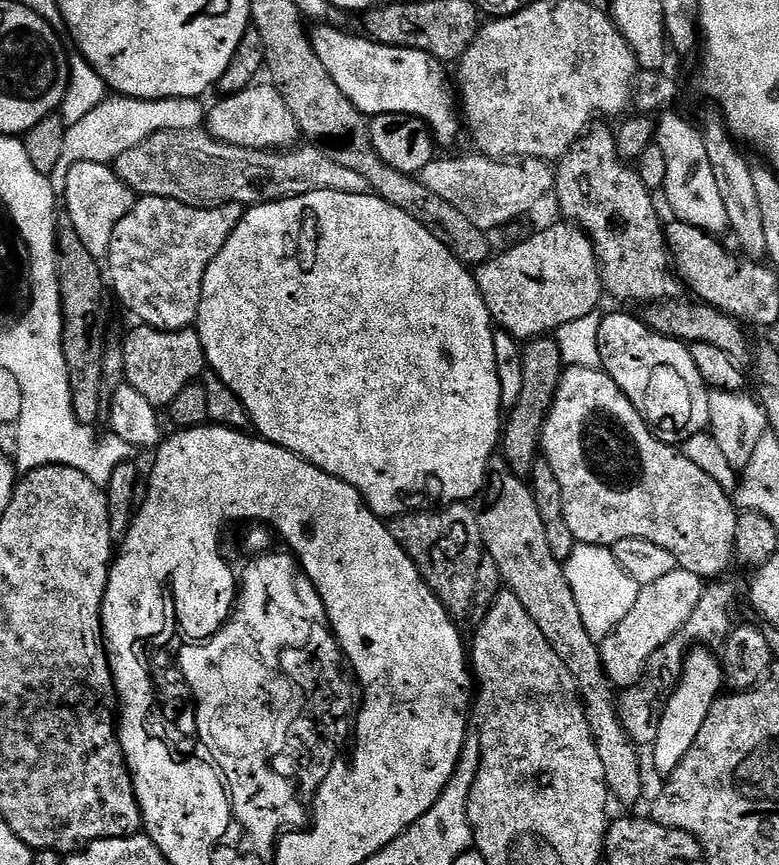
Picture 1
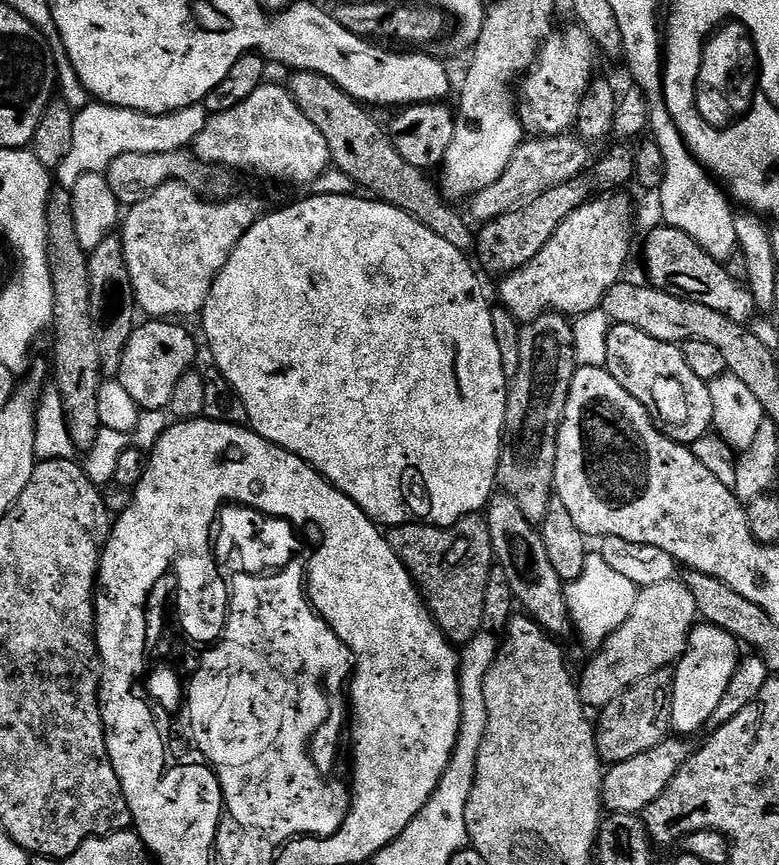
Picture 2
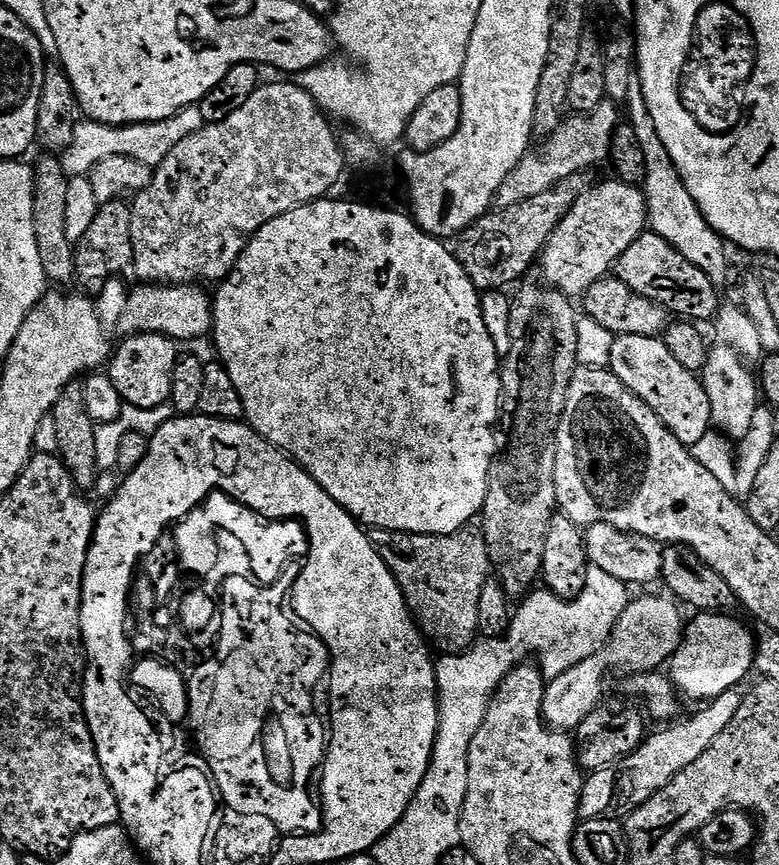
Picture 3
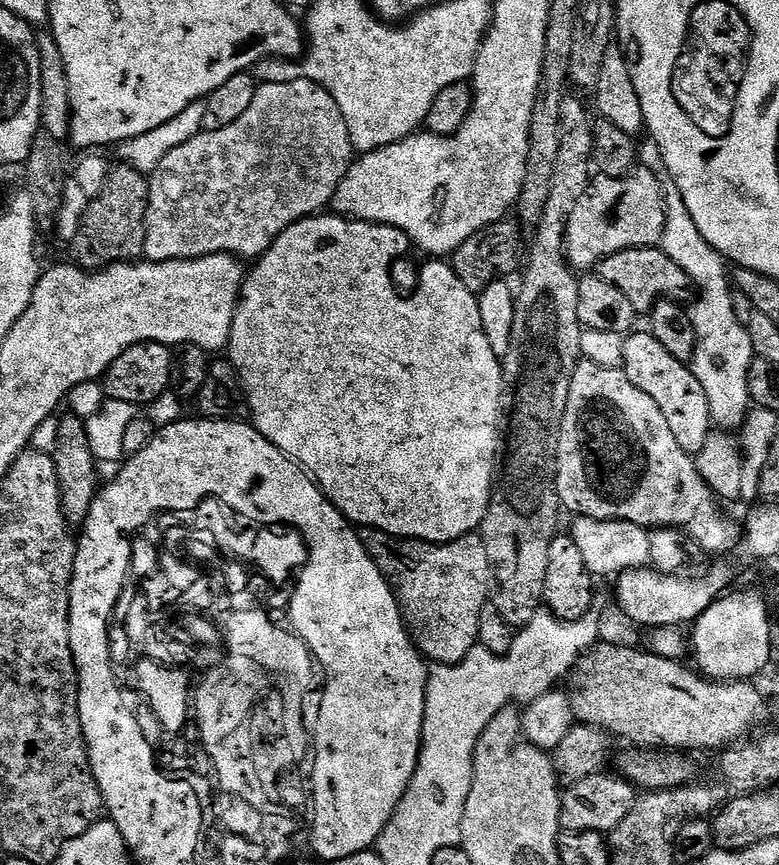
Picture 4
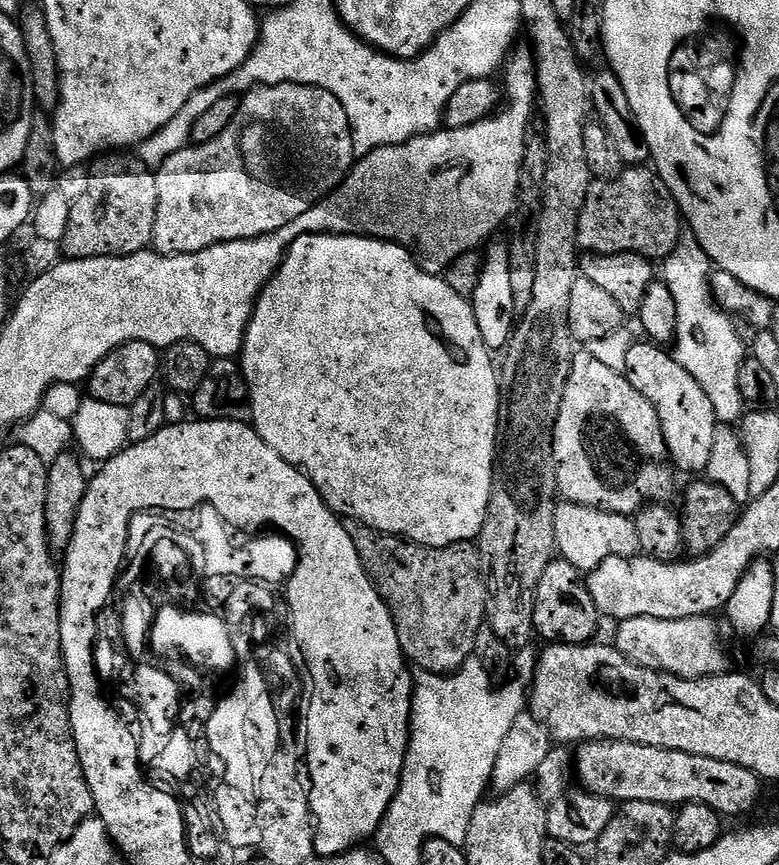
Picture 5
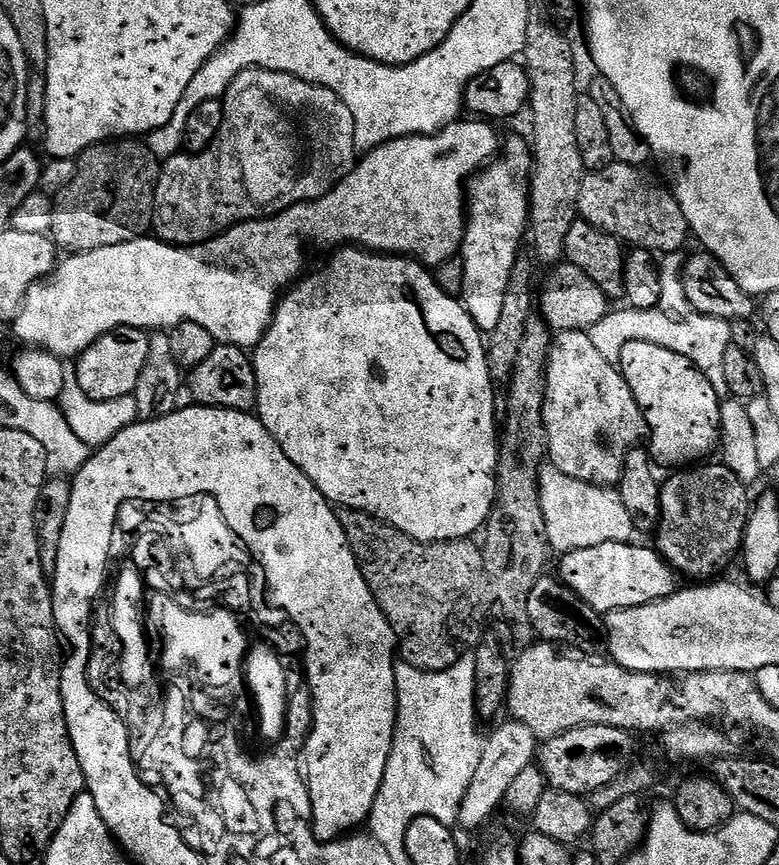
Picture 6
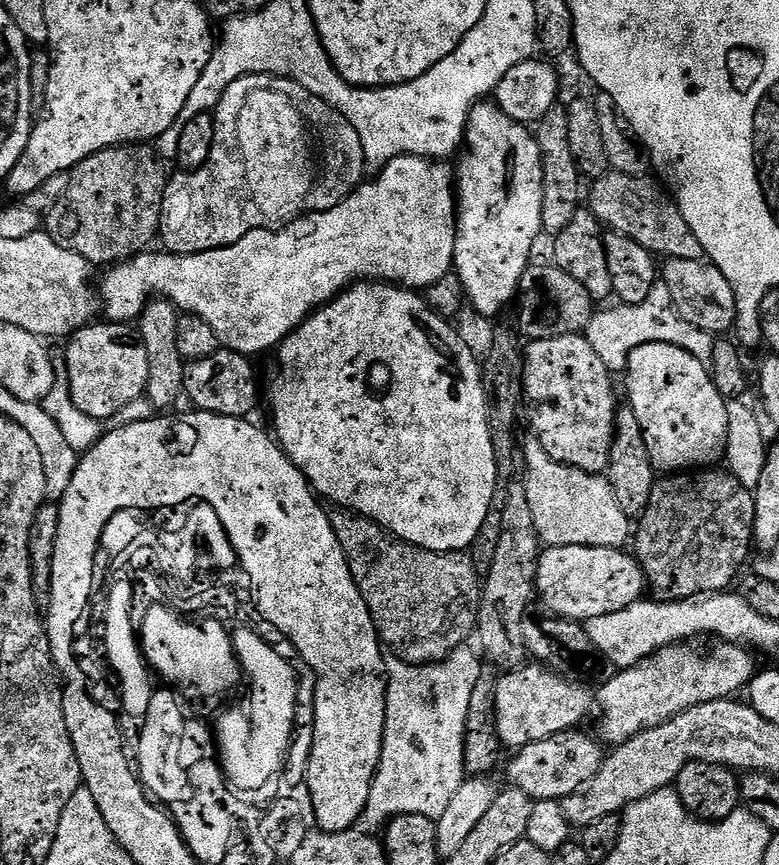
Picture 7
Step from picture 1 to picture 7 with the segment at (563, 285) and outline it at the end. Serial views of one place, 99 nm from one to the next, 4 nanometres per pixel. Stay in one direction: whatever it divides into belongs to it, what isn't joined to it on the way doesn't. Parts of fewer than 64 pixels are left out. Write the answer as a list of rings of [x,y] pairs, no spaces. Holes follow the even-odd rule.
[[[607,171],[595,181],[592,193],[587,193],[590,211],[596,215],[605,229],[621,232],[638,242],[647,252],[673,260],[705,259],[702,242],[690,230],[686,218],[673,197],[655,179],[627,176],[621,172]],[[653,180],[653,181],[652,181]],[[656,184],[657,185],[656,185]],[[660,188],[661,189],[660,189]],[[664,192],[665,193],[664,193]],[[661,252],[661,253],[660,253]]]

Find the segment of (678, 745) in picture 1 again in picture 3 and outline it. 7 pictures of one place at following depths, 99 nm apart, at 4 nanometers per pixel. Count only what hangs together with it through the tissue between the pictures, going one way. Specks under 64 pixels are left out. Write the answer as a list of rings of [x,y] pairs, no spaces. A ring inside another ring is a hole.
[[[705,612],[697,615],[697,620],[687,625],[680,642],[680,649],[670,661],[670,679],[681,693],[692,700],[707,702],[716,700],[726,690],[739,688],[745,682],[748,671],[753,671],[756,663],[757,637],[732,614]]]

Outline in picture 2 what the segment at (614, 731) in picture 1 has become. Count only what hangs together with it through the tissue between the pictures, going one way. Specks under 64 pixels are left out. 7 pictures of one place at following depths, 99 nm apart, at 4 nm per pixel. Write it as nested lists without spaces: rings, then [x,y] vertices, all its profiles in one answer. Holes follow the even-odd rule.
[[[503,490],[497,491],[489,500],[486,519],[495,563],[505,570],[515,603],[521,604],[525,608],[521,609],[549,636],[561,638],[567,632],[571,633],[572,614],[568,611],[568,599],[564,593],[566,582],[558,578],[554,566],[550,566],[550,557],[540,537],[540,528],[528,521],[518,502],[514,502],[514,498]]]

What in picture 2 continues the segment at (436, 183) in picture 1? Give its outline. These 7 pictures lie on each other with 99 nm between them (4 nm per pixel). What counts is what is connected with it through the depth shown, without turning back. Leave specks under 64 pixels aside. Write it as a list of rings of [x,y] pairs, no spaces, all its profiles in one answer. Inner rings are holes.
[[[579,135],[542,136],[525,139],[506,166],[504,173],[494,182],[490,182],[481,192],[471,197],[473,221],[487,222],[500,218],[504,214],[518,210],[524,204],[536,199],[546,190],[575,180],[581,175],[580,170],[589,165],[585,141]]]

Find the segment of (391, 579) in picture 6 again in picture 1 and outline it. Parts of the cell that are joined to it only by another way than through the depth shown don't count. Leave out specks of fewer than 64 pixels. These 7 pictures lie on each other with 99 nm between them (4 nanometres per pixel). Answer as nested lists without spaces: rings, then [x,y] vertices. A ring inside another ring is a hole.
[[[467,503],[445,506],[431,512],[418,512],[402,516],[391,521],[390,527],[398,546],[406,550],[406,554],[418,566],[422,578],[434,590],[434,594],[446,606],[453,618],[461,618],[472,608],[476,600],[476,587],[481,587],[481,572],[483,558],[486,555],[484,539],[477,513],[468,509]]]

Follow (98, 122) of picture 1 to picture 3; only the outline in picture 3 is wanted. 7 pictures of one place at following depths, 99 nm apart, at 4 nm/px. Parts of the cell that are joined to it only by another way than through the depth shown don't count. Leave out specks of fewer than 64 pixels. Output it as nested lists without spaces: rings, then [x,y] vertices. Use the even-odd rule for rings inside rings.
[[[185,109],[170,119],[159,120],[156,123],[110,125],[96,121],[82,120],[74,132],[74,139],[67,151],[61,157],[63,170],[68,177],[88,176],[93,167],[105,158],[130,157],[144,165],[153,168],[160,165],[174,147],[182,142],[183,138],[194,134],[203,127],[203,121],[192,120],[193,111]]]

